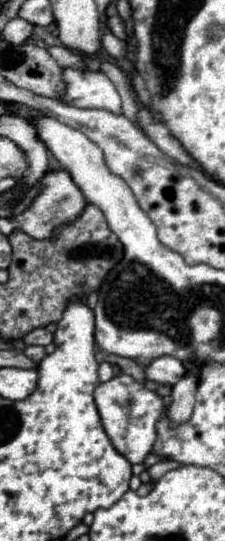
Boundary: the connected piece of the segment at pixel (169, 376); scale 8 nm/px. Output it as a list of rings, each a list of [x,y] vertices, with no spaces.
[[[165,355],[165,357],[153,359],[149,363],[149,367],[145,367],[145,373],[147,373],[149,381],[175,385],[183,375],[187,375],[187,367],[179,359]]]

